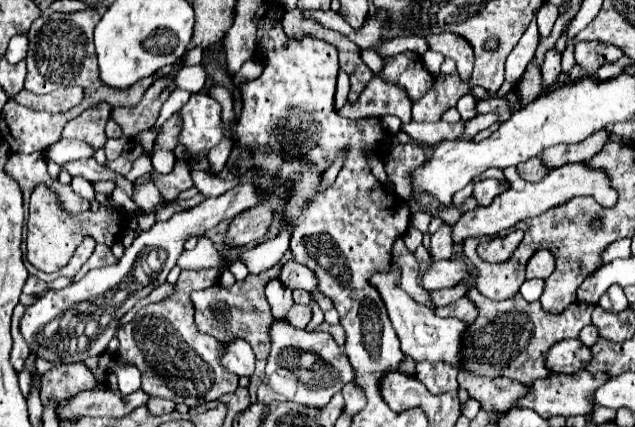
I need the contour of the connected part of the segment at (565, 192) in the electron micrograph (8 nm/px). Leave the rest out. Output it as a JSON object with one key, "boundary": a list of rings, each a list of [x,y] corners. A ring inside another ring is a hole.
{"boundary":[[[582,162],[578,164],[566,164],[560,168],[554,168],[544,176],[540,182],[524,182],[516,168],[506,168],[504,176],[512,182],[512,188],[492,200],[490,206],[480,206],[478,210],[466,212],[452,228],[452,240],[456,244],[462,244],[466,238],[482,238],[482,236],[496,236],[504,230],[510,230],[516,222],[538,216],[546,212],[548,208],[554,208],[558,204],[568,202],[574,196],[594,196],[597,202],[603,207],[612,207],[618,199],[617,192],[608,184],[608,176],[602,170],[590,170]]]}

